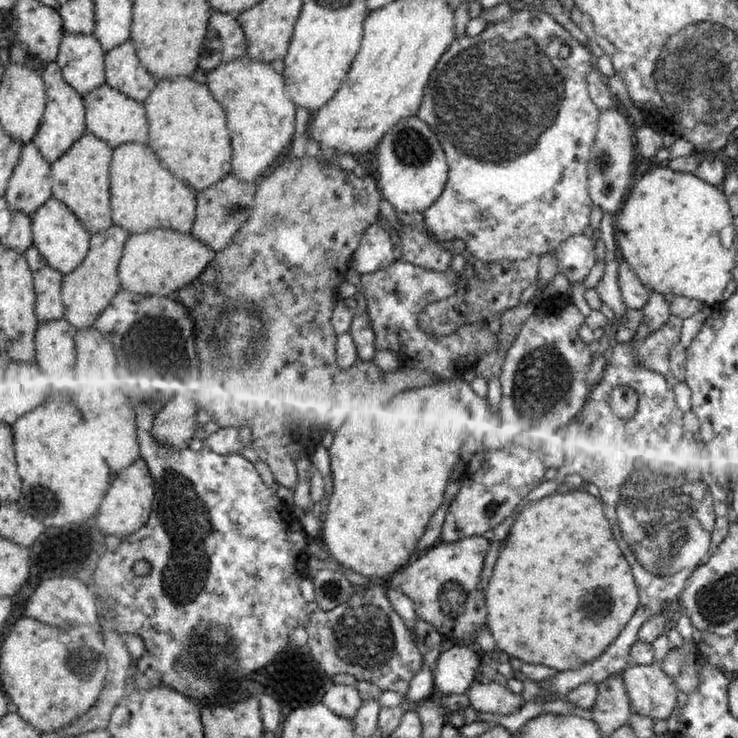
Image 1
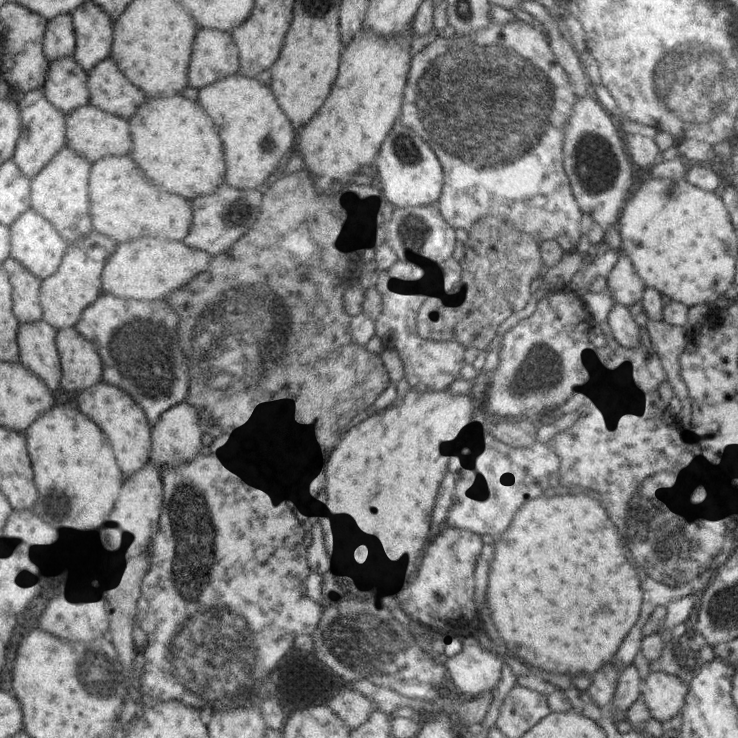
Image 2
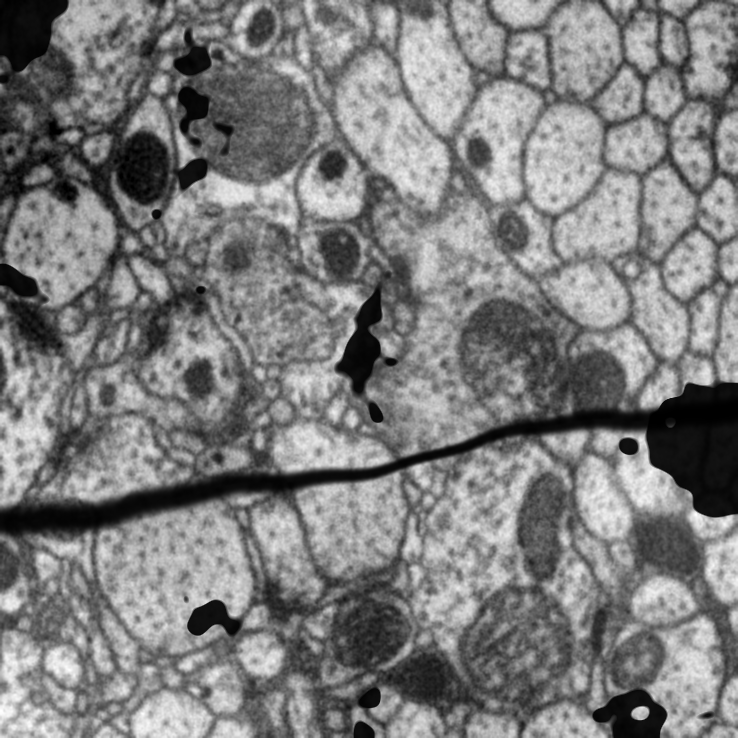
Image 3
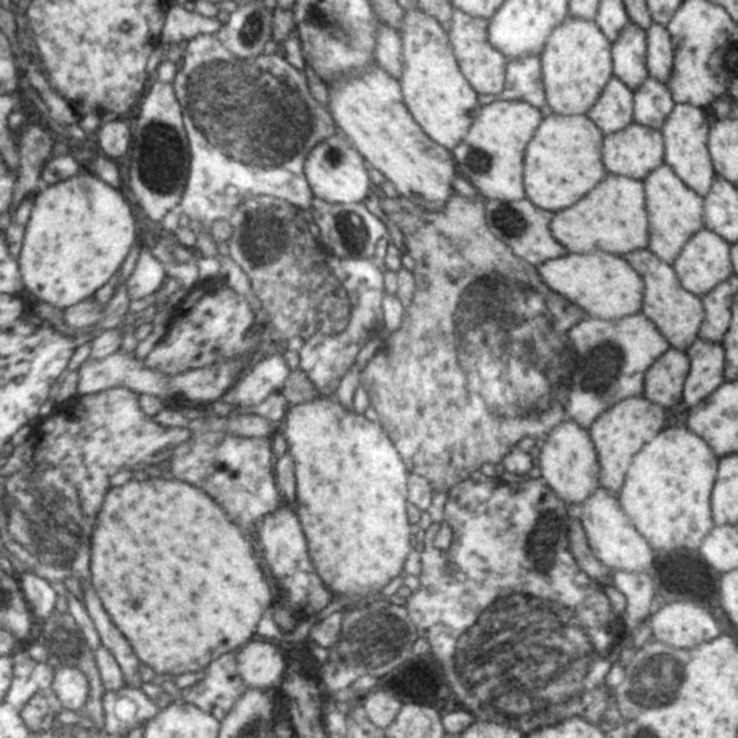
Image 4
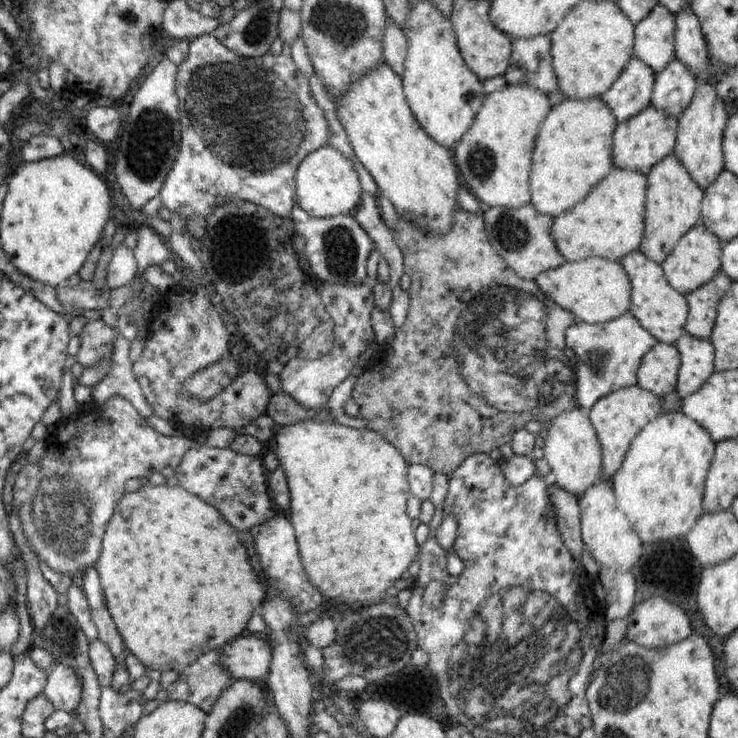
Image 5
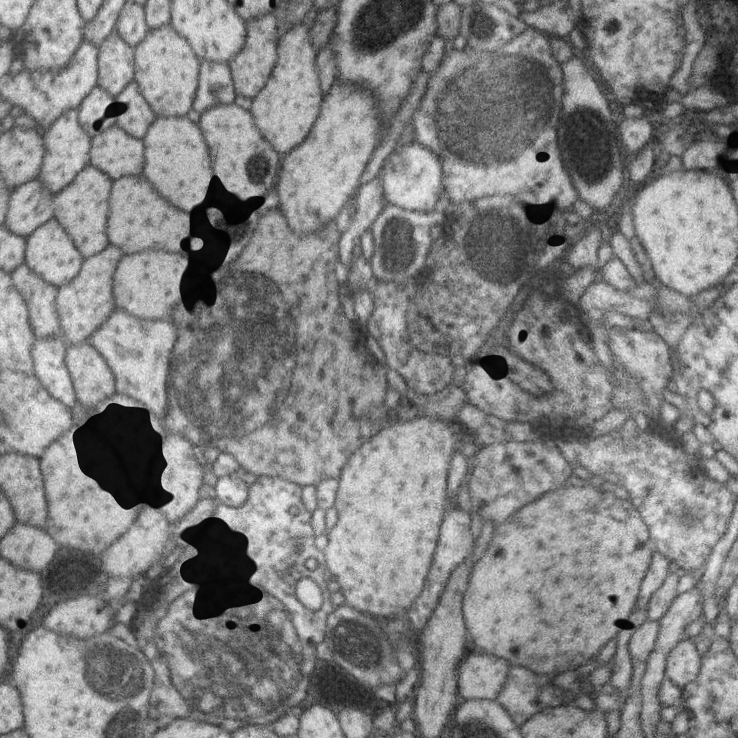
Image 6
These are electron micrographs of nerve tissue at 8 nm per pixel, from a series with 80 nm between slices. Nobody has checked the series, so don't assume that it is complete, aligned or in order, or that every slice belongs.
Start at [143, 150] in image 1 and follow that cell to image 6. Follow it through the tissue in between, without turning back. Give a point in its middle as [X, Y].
[139, 220]

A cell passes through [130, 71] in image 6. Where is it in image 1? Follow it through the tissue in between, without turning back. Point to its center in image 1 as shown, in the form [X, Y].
[112, 8]

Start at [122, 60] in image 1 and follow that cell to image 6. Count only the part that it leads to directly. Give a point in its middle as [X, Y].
[133, 115]

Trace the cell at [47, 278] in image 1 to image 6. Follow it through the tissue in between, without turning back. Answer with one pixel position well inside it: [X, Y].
[44, 321]

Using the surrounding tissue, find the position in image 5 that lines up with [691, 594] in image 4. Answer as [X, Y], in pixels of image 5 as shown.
[670, 585]

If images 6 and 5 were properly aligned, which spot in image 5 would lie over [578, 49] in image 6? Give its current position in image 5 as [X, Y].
[163, 48]

